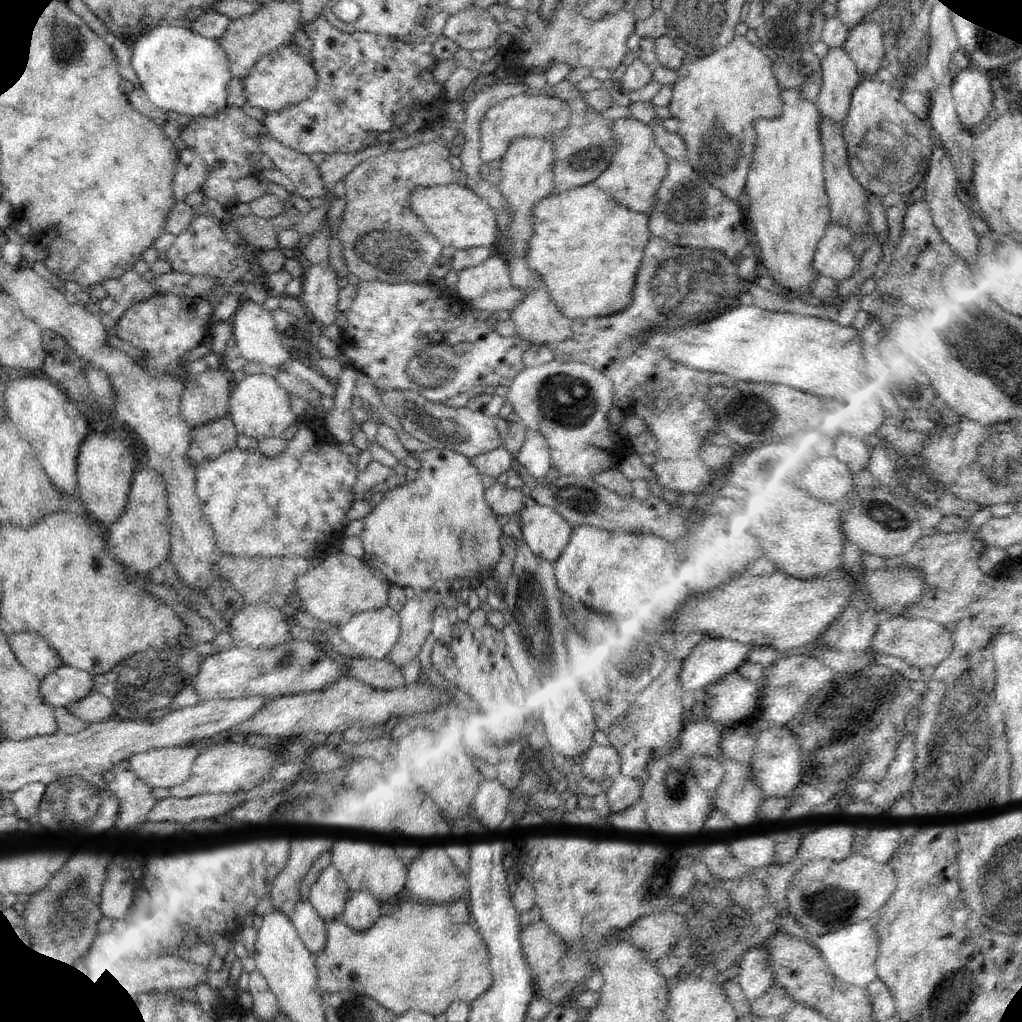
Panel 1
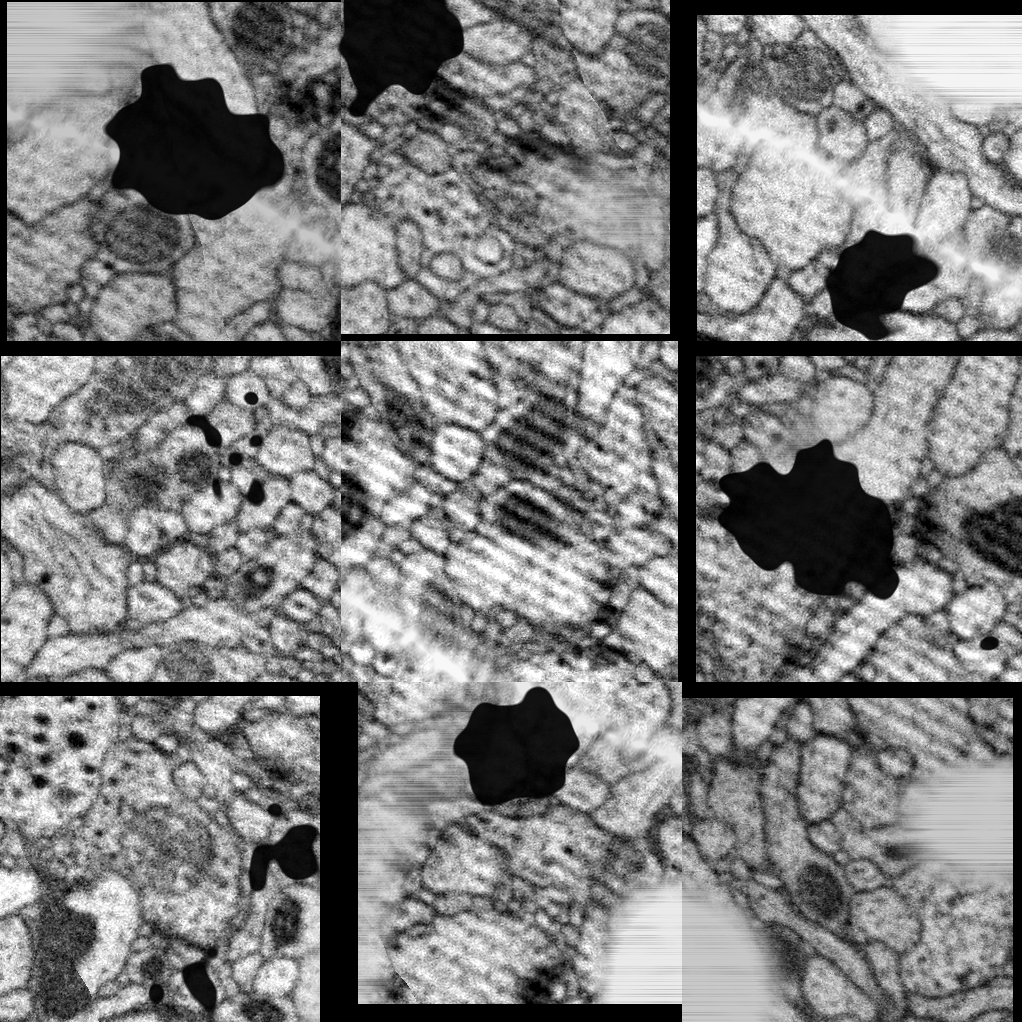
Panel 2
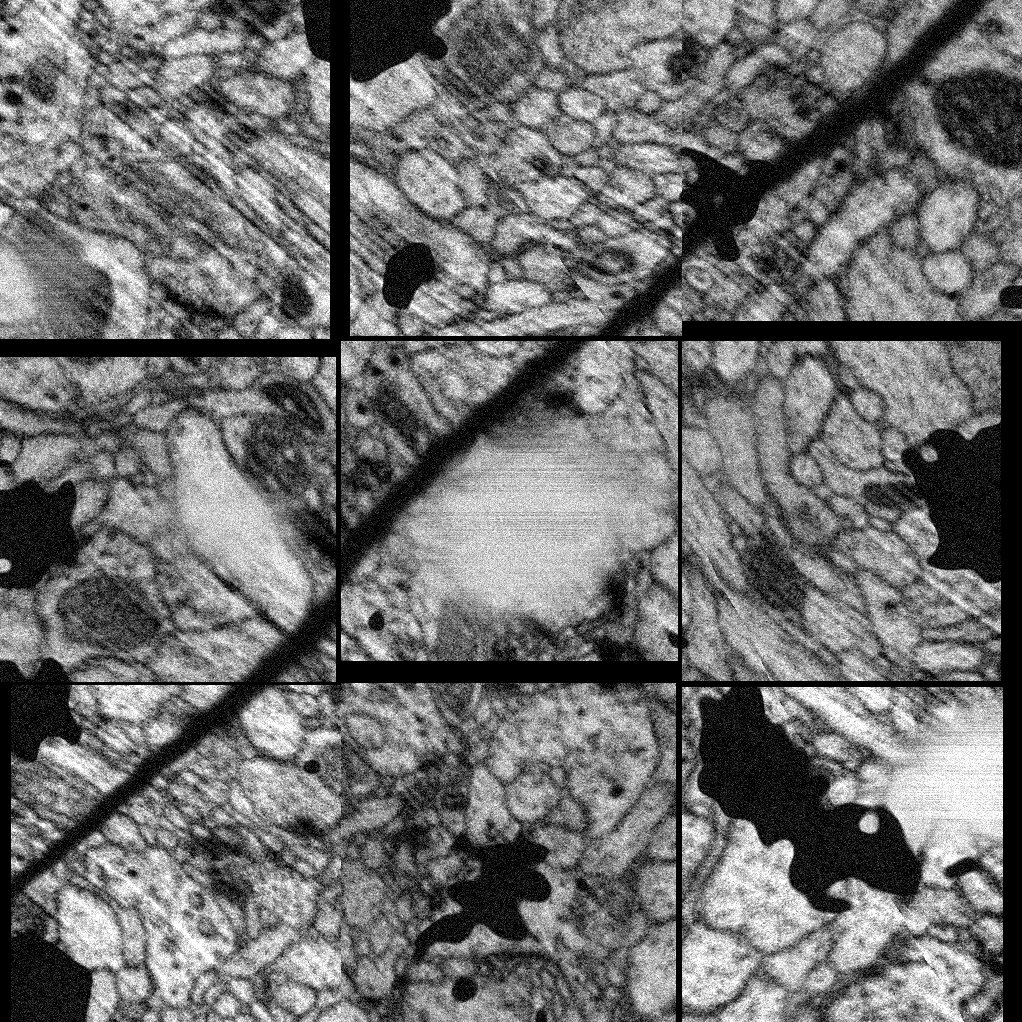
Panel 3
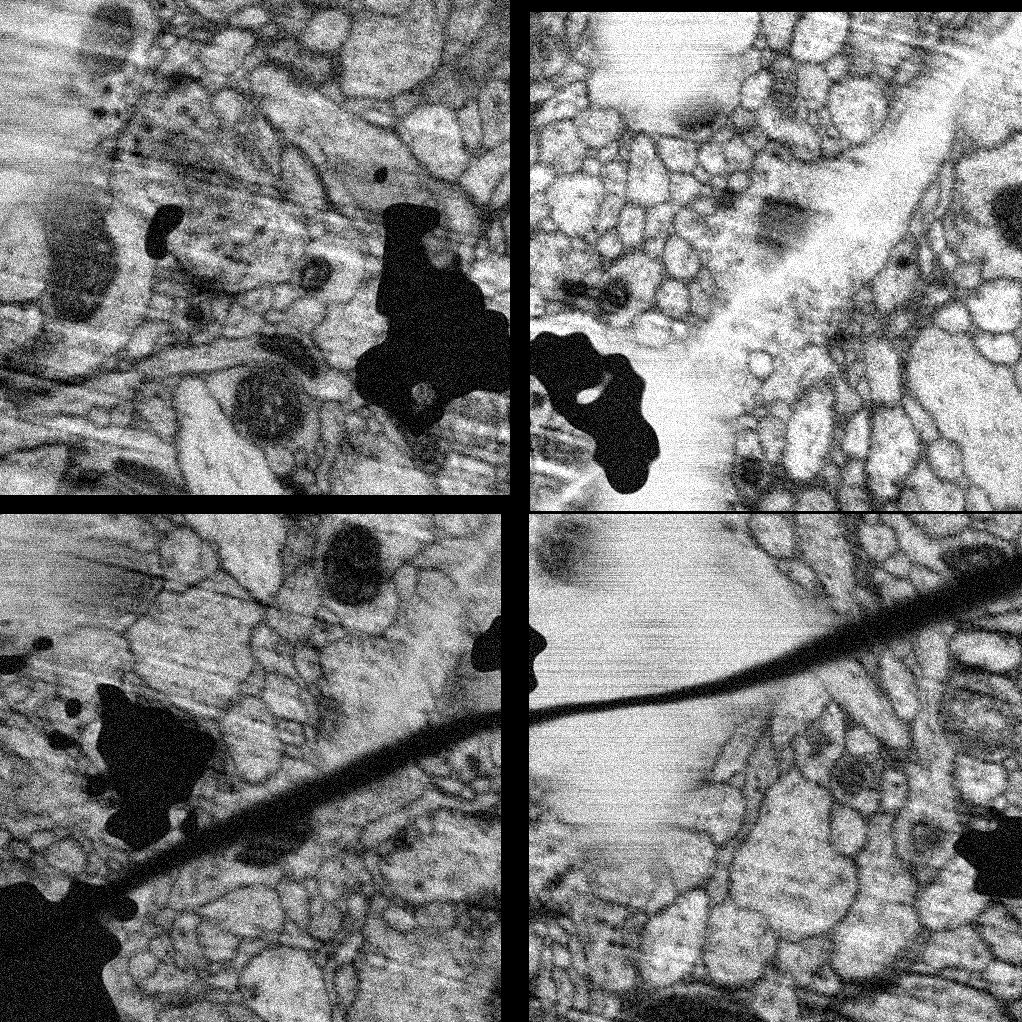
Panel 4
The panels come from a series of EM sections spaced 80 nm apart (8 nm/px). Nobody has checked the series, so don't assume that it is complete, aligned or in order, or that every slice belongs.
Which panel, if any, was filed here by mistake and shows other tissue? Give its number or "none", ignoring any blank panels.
none

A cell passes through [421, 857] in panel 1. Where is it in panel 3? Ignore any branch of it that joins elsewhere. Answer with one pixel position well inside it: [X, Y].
[825, 309]

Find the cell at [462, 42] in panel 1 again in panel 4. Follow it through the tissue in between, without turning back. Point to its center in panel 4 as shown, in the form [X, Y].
[68, 856]

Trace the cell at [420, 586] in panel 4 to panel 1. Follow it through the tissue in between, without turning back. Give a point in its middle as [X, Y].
[494, 463]

